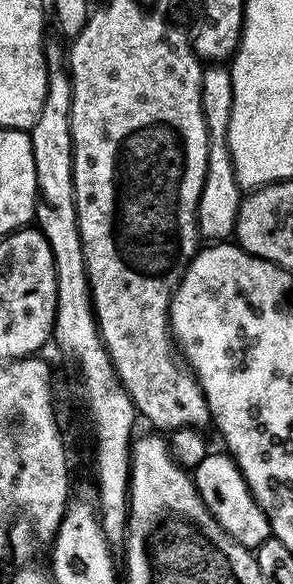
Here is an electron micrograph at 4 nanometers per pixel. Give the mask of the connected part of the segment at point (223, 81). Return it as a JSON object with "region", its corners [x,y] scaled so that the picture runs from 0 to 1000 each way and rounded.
{"region":[[[744,104],[693,113],[683,180],[696,187],[717,247],[710,248],[703,315],[676,346],[676,392],[693,411],[771,413],[799,401],[805,372],[833,339],[833,329],[805,310],[792,262],[778,255],[778,207],[792,207],[792,132],[782,113]]]}

